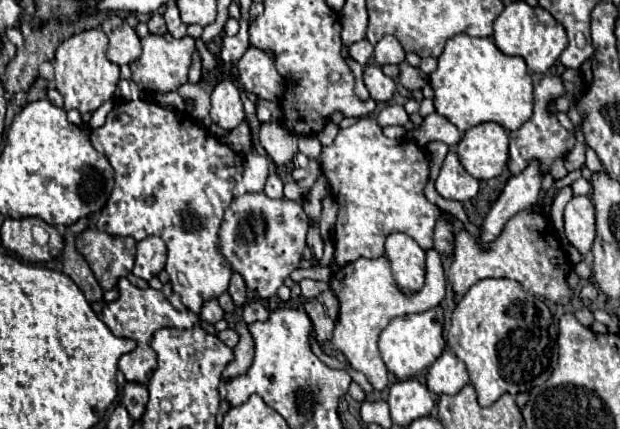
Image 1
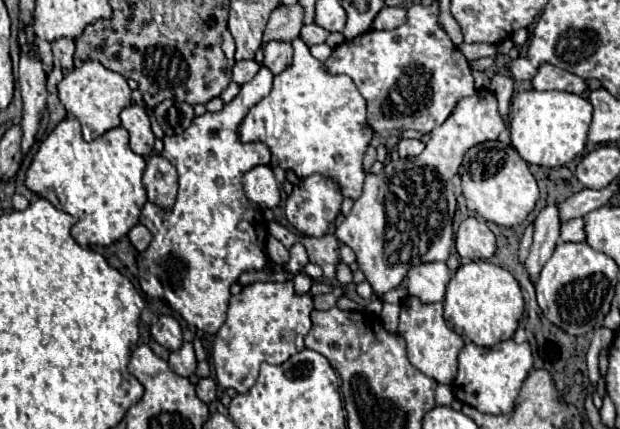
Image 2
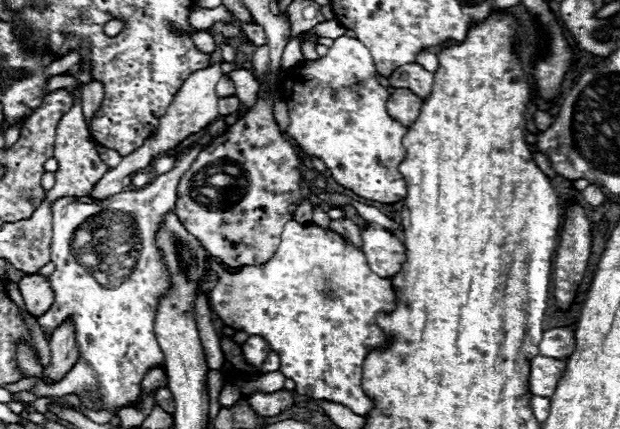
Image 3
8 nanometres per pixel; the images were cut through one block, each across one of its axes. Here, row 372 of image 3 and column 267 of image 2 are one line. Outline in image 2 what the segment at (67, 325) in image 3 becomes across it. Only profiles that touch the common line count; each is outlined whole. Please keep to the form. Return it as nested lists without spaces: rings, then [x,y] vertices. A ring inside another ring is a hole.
[[[272,40],[264,50],[264,66],[272,70],[272,74],[280,74],[292,62],[292,44]]]

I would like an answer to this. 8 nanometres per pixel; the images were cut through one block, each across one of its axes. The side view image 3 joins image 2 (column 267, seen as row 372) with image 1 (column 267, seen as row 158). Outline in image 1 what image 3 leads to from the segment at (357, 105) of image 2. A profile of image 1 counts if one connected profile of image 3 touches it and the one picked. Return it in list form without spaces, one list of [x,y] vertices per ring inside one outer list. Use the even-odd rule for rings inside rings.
[[[270,172],[270,174],[268,174],[264,192],[266,192],[266,196],[270,196],[270,198],[282,198],[282,180],[280,180],[280,176],[278,176],[276,172]]]

